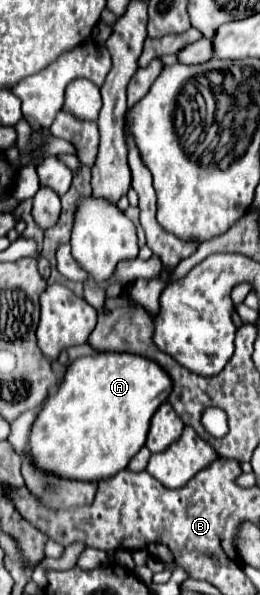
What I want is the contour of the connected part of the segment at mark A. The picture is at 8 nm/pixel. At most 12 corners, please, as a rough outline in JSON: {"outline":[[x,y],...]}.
{"outline":[[75,359],[31,425],[39,471],[111,479],[145,445],[169,375]]}

